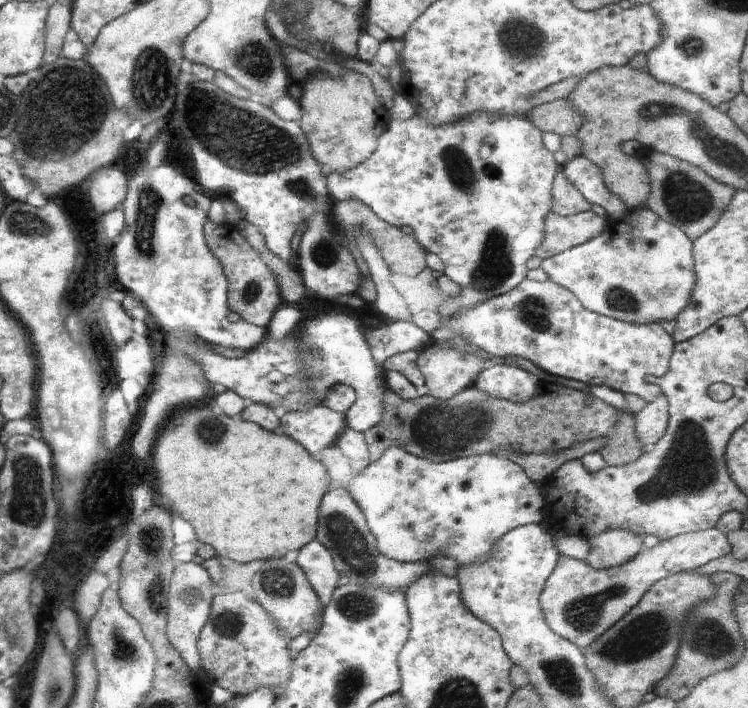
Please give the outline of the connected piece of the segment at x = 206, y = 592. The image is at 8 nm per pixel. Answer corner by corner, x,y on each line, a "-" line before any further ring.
178,564
172,572
169,594
167,599
167,638
170,645
178,652
190,671
196,676
202,676
202,660
198,653
197,643
202,628
206,625
210,615
211,599
213,598
210,576
208,572
194,564

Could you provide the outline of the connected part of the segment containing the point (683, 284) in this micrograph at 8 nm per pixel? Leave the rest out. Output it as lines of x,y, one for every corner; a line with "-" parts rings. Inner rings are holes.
637,207
623,220
610,220
599,236
585,244
545,259
541,269
551,282
566,288
585,310
630,325
660,324
661,321
676,321
690,305
697,282
692,248
693,242
673,223
645,207

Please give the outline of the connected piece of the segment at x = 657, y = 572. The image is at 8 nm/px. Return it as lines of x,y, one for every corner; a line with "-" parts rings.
715,527
704,531
695,531
677,535
670,539
662,539
659,544
653,548
646,548
636,554
631,560
623,563
621,567
611,567
610,569
594,569
591,568
585,561
575,560
574,558
559,556
558,565
554,571
548,576
544,589
540,594
540,607
544,614
547,626
557,636
572,642
578,646
580,651
589,648
593,641
596,641
602,634
605,634
618,620
626,617
634,606
638,605
639,601
650,591
654,584
660,580
670,577
677,573
683,573
691,570
696,570
710,561
720,558
731,553
731,547
726,534
720,527

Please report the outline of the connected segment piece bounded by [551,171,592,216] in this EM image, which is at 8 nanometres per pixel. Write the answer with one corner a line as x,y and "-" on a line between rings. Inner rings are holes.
558,172
552,188
552,213
559,216
573,216
589,211
592,206
582,194
567,180
563,172

